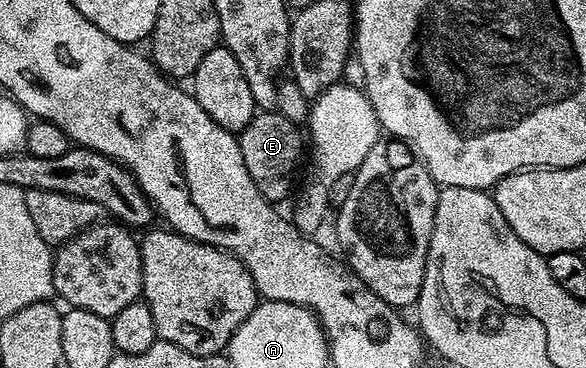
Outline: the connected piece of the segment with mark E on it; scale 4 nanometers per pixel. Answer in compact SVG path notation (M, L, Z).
M278 110L256 111L242 132L238 133L241 154L253 182L267 200L278 201L282 192L291 188L291 179L295 176L295 167L299 164L299 151L304 151L305 144L299 141L300 129L289 123Z

